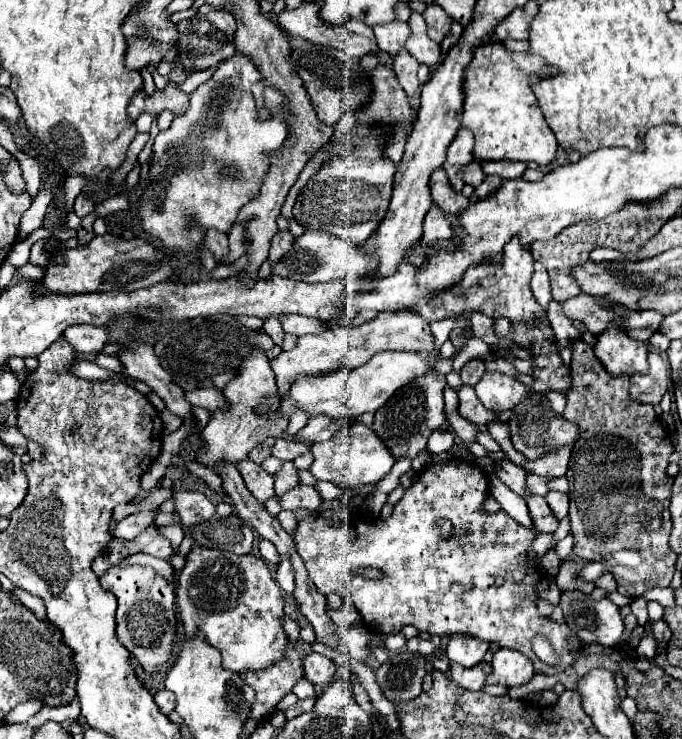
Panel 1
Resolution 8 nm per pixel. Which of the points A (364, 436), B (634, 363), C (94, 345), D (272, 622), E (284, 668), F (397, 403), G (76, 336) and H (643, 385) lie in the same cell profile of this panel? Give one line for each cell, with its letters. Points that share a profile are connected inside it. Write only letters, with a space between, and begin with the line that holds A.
A
B
C G
D
E
F
H

